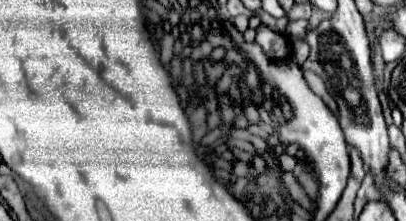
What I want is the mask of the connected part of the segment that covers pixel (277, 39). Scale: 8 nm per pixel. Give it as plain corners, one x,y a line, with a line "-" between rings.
267,25
257,27
257,37
255,37
255,41
263,47
263,51
267,53
267,57
271,57
271,59
275,59
275,61
289,59
289,55
291,55
289,41
287,41
281,33
275,33
273,29
269,29

